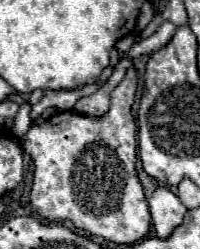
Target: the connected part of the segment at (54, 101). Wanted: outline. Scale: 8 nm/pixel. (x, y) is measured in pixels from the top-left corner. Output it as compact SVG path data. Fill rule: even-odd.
M106 67L96 83L84 85L82 89L74 89L74 91L46 91L44 97L42 97L42 101L36 103L36 105L32 105L32 111L30 111L32 123L34 123L34 121L42 115L42 111L48 109L48 107L58 107L58 109L62 109L62 111L70 111L80 97L86 97L86 95L96 93L96 91L108 81L110 75L112 75L112 67Z

